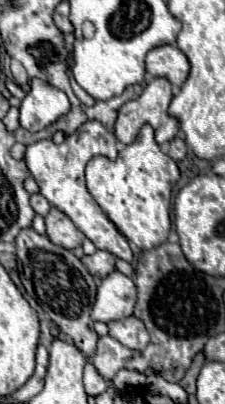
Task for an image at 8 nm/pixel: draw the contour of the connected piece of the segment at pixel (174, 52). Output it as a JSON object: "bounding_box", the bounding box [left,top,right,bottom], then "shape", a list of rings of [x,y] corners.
{"bounding_box":[146,45,190,87],"shape":[[[158,45],[146,55],[146,71],[152,77],[166,77],[174,87],[180,87],[190,71],[186,55],[174,45]]]}

